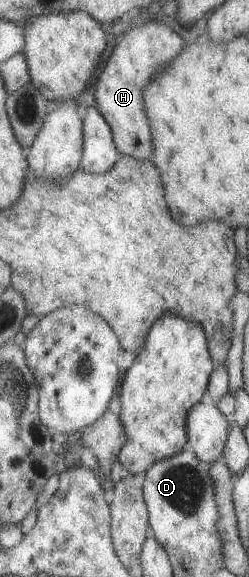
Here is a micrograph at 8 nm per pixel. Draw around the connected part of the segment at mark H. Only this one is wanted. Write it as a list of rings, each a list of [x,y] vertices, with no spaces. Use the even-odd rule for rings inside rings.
[[[150,21],[141,26],[118,29],[118,43],[108,58],[106,67],[94,82],[95,99],[103,116],[111,125],[115,144],[122,155],[155,163],[155,144],[151,132],[151,121],[145,108],[145,88],[160,71],[173,68],[174,57],[184,49],[184,39],[168,25]]]

